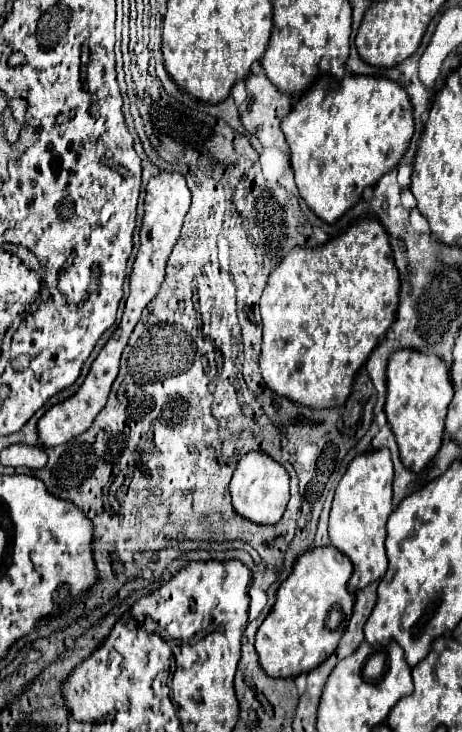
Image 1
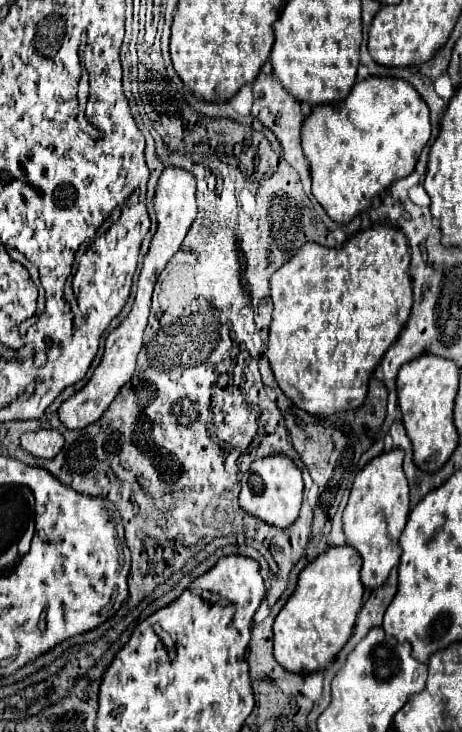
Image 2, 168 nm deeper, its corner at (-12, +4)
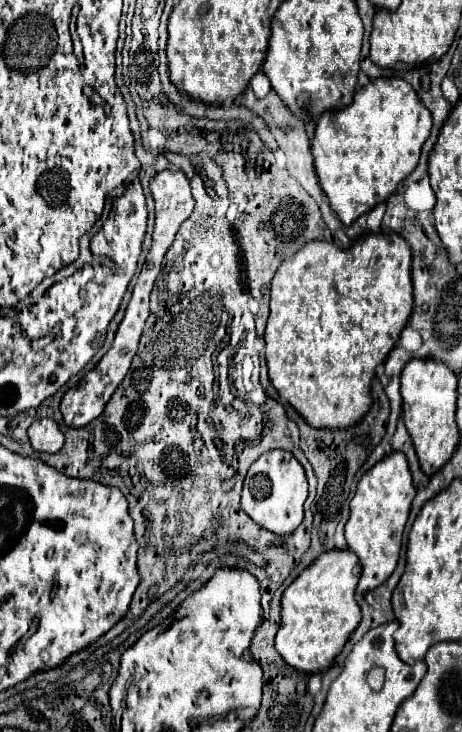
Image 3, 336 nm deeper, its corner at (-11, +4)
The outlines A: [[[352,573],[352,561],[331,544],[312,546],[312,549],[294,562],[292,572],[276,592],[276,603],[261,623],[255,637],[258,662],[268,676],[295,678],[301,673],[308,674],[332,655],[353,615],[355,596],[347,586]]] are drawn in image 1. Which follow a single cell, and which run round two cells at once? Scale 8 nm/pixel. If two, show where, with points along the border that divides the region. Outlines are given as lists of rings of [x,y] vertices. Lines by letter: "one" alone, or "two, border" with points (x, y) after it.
A: one

